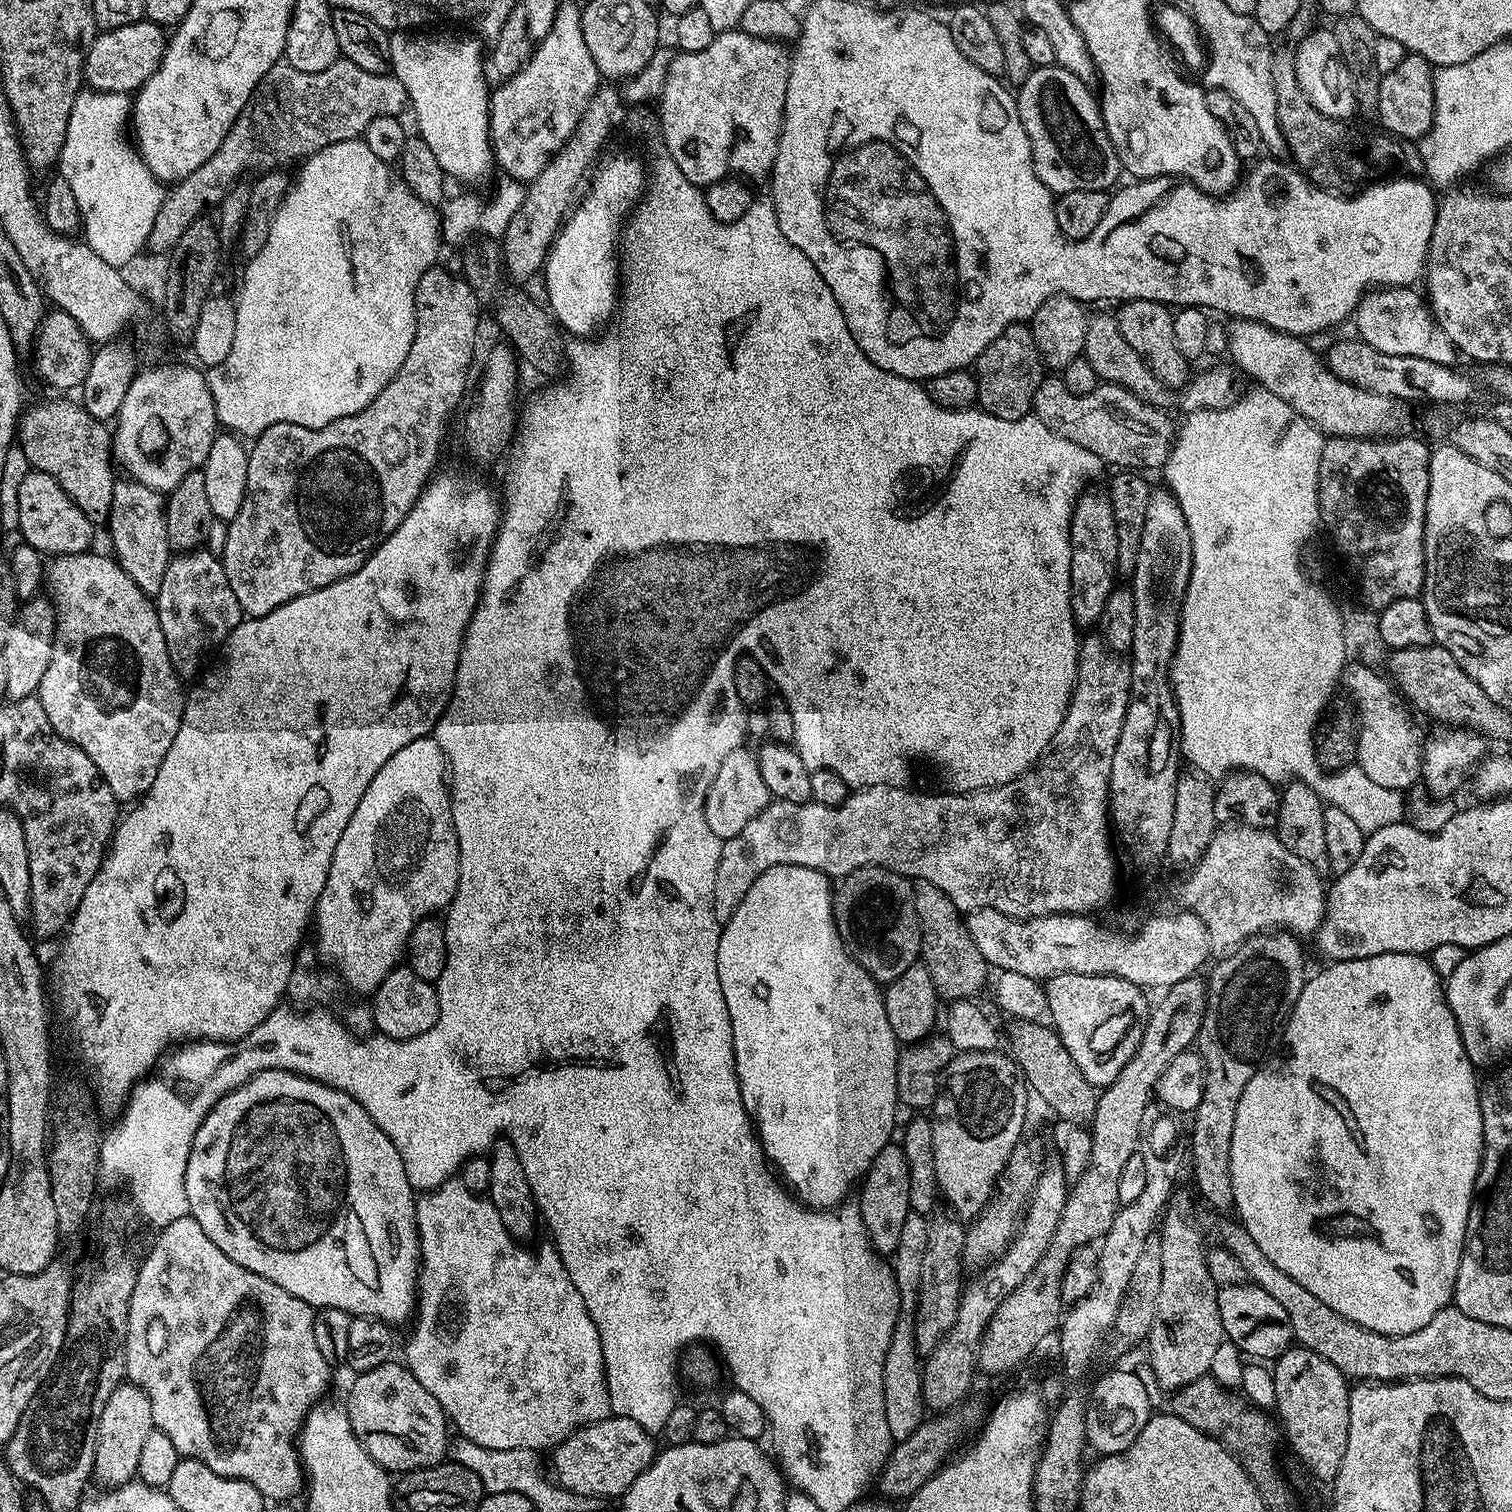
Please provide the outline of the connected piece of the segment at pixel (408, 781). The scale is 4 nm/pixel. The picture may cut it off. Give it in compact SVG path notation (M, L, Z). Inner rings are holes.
M426 735L409 744L402 744L398 751L390 758L384 760L382 767L376 769L374 782L366 786L366 790L360 793L358 806L352 808L350 822L344 824L342 838L336 840L334 846L334 862L328 864L326 874L326 886L320 888L320 897L314 905L314 925L316 924L316 941L314 947L325 961L329 960L340 971L340 976L356 992L375 993L376 987L393 972L401 963L408 947L408 939L418 926L420 920L427 920L439 910L447 909L452 903L456 887L458 886L458 874L460 873L460 851L458 850L458 838L456 827L452 821L452 798L450 784L446 779L446 761L438 742L431 736Z

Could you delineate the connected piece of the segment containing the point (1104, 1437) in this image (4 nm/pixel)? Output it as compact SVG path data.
M1135 1371L1108 1372L1093 1388L1090 1388L1088 1409L1086 1410L1086 1430L1088 1431L1087 1443L1097 1448L1100 1454L1121 1452L1126 1450L1138 1438L1142 1426L1146 1426L1148 1417L1153 1415L1154 1403L1147 1396L1146 1387L1136 1377Z

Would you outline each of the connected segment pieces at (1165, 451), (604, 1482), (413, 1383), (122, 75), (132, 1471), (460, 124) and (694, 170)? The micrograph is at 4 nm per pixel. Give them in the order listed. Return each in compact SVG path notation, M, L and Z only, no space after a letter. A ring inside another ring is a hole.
M1048 374L1038 386L1038 394L1034 394L1032 412L1055 436L1061 436L1082 446L1082 450L1090 450L1090 454L1097 456L1105 465L1113 464L1113 469L1116 470L1145 470L1144 468L1160 470L1172 452L1174 424L1172 428L1169 413L1163 408L1142 402L1142 398L1130 394L1130 390L1117 384L1100 382L1094 390L1090 390L1090 394L1070 394L1070 390L1066 390L1064 381L1059 375Z
M610 1414L605 1420L587 1424L572 1432L561 1444L557 1444L552 1456L552 1468L556 1483L566 1490L583 1496L619 1498L646 1470L658 1455L653 1433L647 1432L638 1422L625 1416Z
M389 1362L374 1366L374 1370L369 1372L359 1373L355 1379L348 1392L348 1404L346 1403L348 1421L358 1442L362 1442L366 1454L370 1454L374 1462L388 1469L389 1473L403 1474L413 1472L415 1468L430 1468L445 1459L450 1448L449 1421L442 1406L438 1406L438 1398L434 1398L434 1394L430 1394L430 1390L426 1390L418 1378L414 1378L408 1367L400 1362Z
M141 18L126 26L101 31L86 49L84 80L96 92L135 93L160 68L166 47L166 32L159 24Z
M121 1382L114 1390L114 1394L110 1394L106 1406L102 1406L102 1414L98 1418L98 1434L92 1467L95 1483L106 1488L117 1488L137 1479L138 1457L146 1434L150 1434L153 1430L150 1398L136 1384Z
M396 30L391 33L388 37L388 41L390 42L390 62L392 63L390 72L391 75L394 75L398 78L398 82L402 82L402 86L406 90L406 94L408 95L408 99L410 101L410 112L413 112L416 115L416 128L415 131L418 133L421 140L426 142L426 146L430 146L430 151L434 153L434 158L438 158L438 166L442 166L442 170L444 171L445 177L451 178L452 176L456 180L480 180L483 178L484 175L487 174L488 171L493 171L494 168L494 161L492 158L492 139L490 138L490 134L488 133L488 102L490 99L490 80L489 77L486 75L486 56L485 53L482 51L480 53L480 48L482 49L482 44L479 39L473 38L471 40L470 37L464 36L461 40L455 40L452 36L420 36L424 34L417 34L415 31L408 30Z
M739 30L717 34L706 50L673 55L658 101L658 132L660 128L664 135L667 155L674 158L678 170L682 170L690 182L707 186L725 179L729 175L728 159L732 156L732 147L739 140L744 140L743 175L752 181L763 176L765 179L771 173L780 145L780 128L784 125L789 63L790 52L783 43L754 38Z

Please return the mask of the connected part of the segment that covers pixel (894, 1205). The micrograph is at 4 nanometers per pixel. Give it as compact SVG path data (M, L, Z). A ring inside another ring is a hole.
M889 1142L878 1154L878 1158L874 1158L868 1171L864 1173L859 1192L858 1207L872 1243L872 1249L881 1254L892 1254L898 1246L902 1224L910 1211L910 1174L903 1147L899 1143Z

